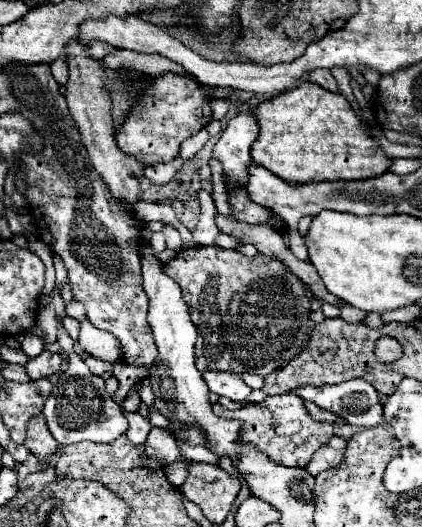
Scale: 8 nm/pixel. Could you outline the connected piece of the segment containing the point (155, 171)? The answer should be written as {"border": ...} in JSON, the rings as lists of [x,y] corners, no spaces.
{"border":[[[174,159],[174,161],[170,161],[170,163],[162,163],[162,165],[154,165],[154,167],[146,167],[146,171],[144,171],[144,175],[152,181],[152,183],[156,183],[156,185],[164,185],[164,183],[168,183],[174,175],[176,175],[176,171],[182,167],[182,159]]]}

